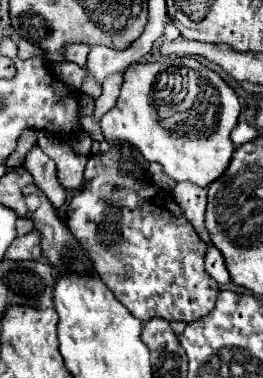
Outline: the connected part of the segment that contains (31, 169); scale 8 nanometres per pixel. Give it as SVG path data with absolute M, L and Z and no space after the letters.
M34 145L26 157L24 157L24 169L34 177L34 183L44 191L44 195L50 199L54 207L62 207L66 201L64 187L58 183L56 177L56 165L54 161L40 151L38 145Z

